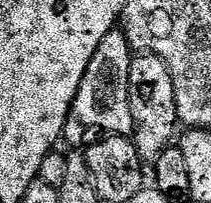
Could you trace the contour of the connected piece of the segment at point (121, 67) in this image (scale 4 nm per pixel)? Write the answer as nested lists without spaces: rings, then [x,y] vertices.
[[[112,30],[106,34],[104,41],[100,41],[96,53],[92,53],[92,61],[88,61],[84,81],[80,81],[80,89],[76,93],[66,122],[64,139],[65,142],[71,143],[71,148],[78,149],[83,146],[82,127],[107,135],[130,137],[135,134],[133,131],[136,131],[136,124],[132,109],[128,105],[128,69],[131,58],[132,48],[125,30]]]

